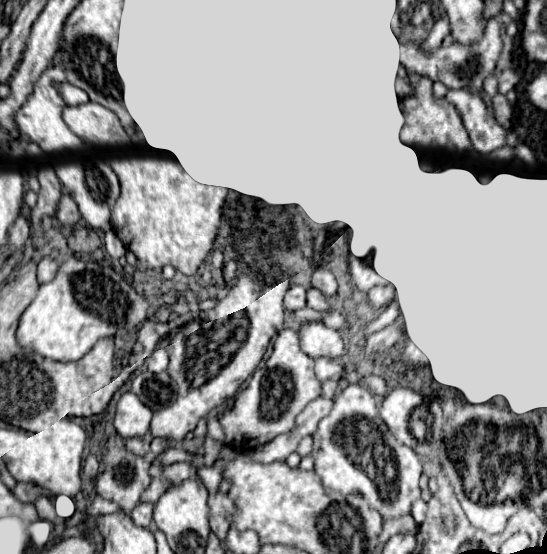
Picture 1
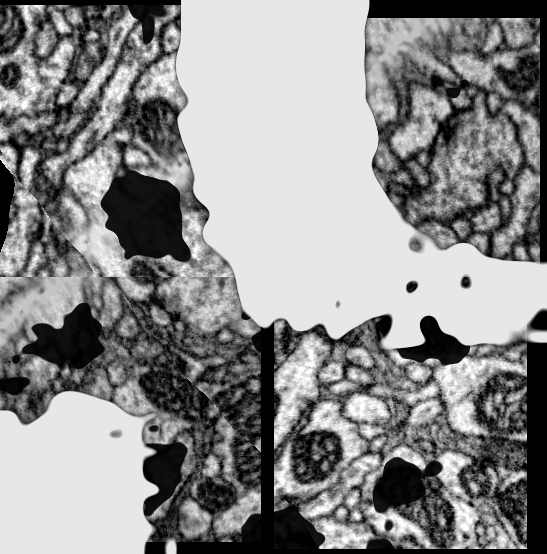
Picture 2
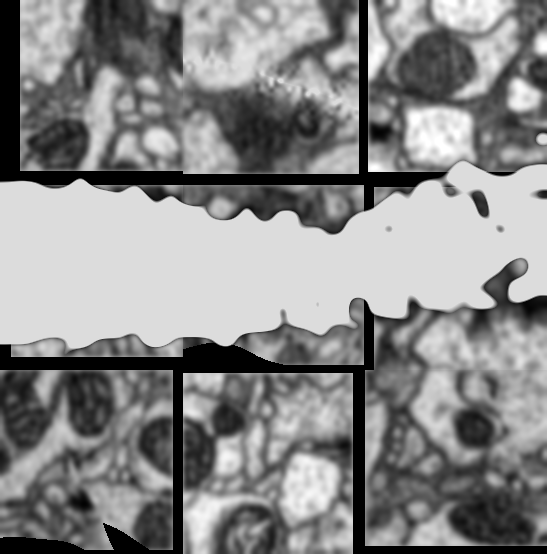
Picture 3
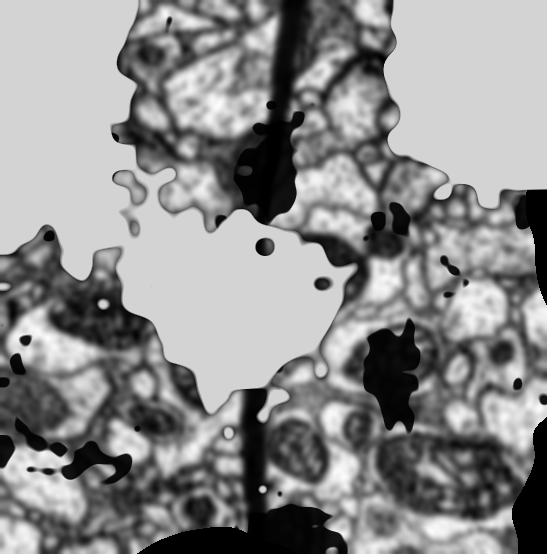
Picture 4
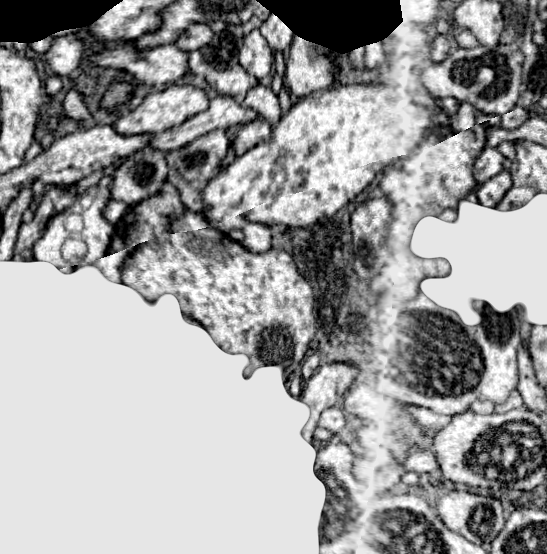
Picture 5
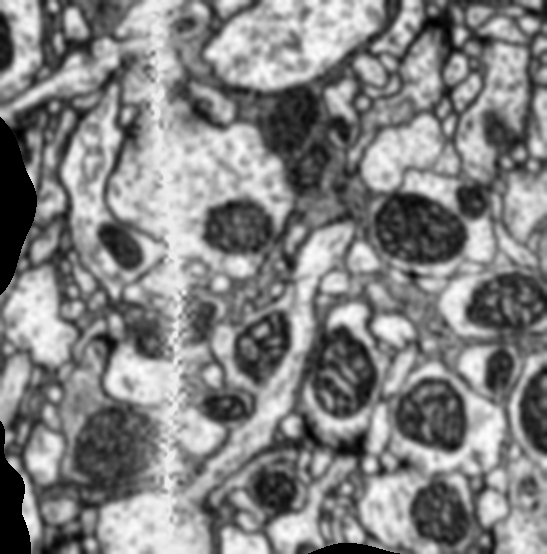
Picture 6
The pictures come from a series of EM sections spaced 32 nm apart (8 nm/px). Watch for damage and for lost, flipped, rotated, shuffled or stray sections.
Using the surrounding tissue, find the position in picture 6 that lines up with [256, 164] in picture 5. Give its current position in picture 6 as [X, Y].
[245, 27]

